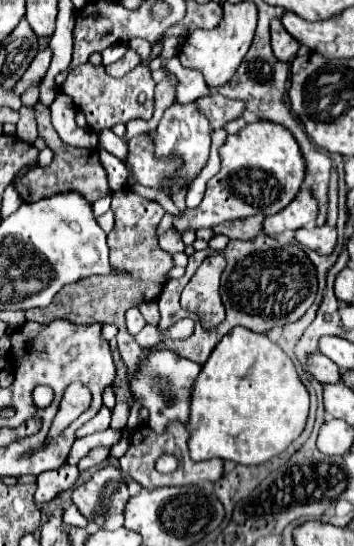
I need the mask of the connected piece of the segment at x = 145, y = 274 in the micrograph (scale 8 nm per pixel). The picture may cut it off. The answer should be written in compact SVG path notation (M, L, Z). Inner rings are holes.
M124 189L122 193L112 195L112 207L114 211L114 229L108 233L108 247L110 247L110 261L116 269L126 269L130 277L88 277L86 281L76 281L70 285L64 285L62 291L56 293L50 305L42 309L30 309L26 311L26 321L36 321L40 325L48 325L56 319L74 321L74 325L106 325L114 323L118 327L118 349L120 357L126 365L128 379L138 373L138 363L142 359L140 345L132 339L132 335L126 331L124 325L124 313L126 309L134 307L140 301L154 299L166 281L166 271L174 267L172 255L162 251L156 239L156 227L164 215L164 209L148 199L142 199L140 195L132 193L130 189Z

